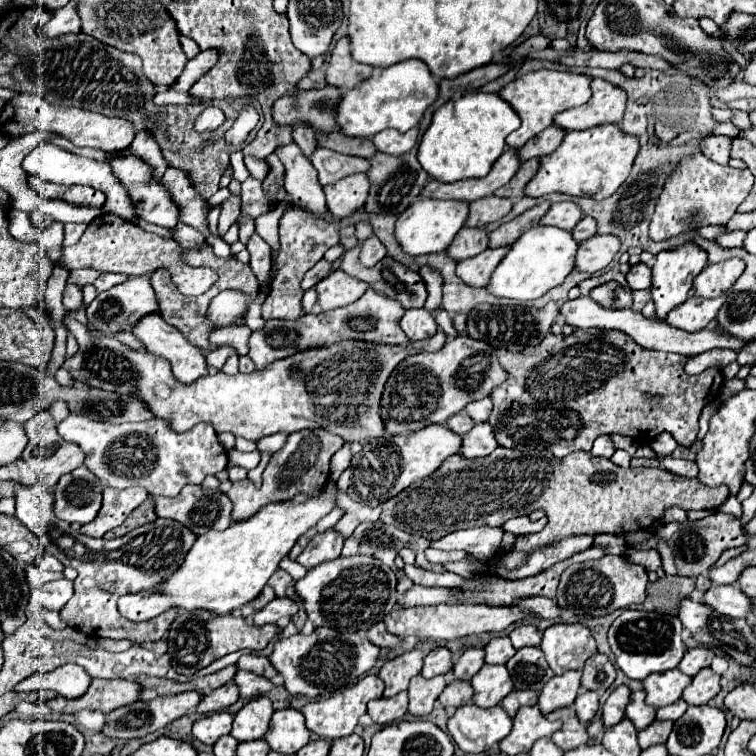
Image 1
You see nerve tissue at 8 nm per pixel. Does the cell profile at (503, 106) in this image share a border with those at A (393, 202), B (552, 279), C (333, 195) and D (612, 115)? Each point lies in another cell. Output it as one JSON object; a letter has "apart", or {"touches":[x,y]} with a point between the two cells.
{"A":{"touches":[421,166]},"B":"apart","C":"apart","D":"apart"}

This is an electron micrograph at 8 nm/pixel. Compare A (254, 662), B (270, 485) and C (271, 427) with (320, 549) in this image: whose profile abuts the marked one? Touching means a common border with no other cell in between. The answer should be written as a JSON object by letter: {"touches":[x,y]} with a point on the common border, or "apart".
{"A":"apart","B":"apart","C":"apart"}

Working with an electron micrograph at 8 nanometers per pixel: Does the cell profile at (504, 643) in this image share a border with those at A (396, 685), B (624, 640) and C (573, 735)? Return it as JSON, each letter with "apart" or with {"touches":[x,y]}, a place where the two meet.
{"A":"apart","B":"apart","C":"apart"}

